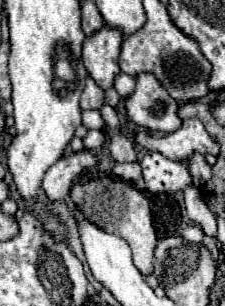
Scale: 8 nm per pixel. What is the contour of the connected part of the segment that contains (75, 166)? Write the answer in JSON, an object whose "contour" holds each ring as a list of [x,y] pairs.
{"contour":[[[89,150],[73,152],[71,156],[63,156],[49,172],[45,172],[43,188],[51,200],[63,200],[69,194],[71,184],[77,176],[97,166],[97,158]]]}

